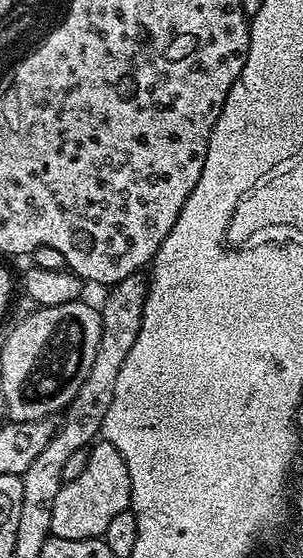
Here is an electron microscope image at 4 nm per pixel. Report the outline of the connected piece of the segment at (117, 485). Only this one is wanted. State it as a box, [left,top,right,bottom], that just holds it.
[51,442,131,539]

